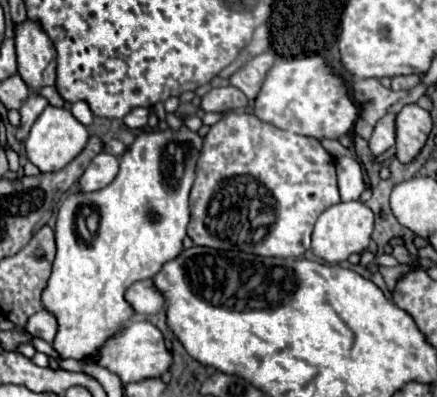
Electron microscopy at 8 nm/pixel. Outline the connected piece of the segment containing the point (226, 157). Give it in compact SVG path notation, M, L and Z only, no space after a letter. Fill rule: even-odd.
M226 114L222 116L206 134L204 138L204 150L198 158L196 164L196 180L192 184L192 192L190 192L190 224L188 224L188 236L192 238L192 242L196 246L208 246L208 248L216 248L216 250L240 250L240 252L248 252L248 254L258 254L258 256L276 256L276 258L298 258L302 256L308 248L310 248L310 234L312 234L312 226L316 222L316 218L330 206L340 202L340 194L338 194L338 178L336 178L336 162L328 152L322 148L322 144L316 138L308 138L308 136L300 136L294 134L290 130L280 130L272 124L266 124L262 120L258 120L254 114Z

